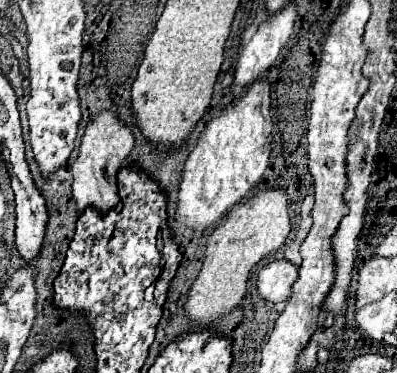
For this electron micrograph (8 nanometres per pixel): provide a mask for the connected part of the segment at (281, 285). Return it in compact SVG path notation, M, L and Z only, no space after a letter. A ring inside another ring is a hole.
M280 259L268 263L260 273L258 273L258 293L262 299L280 303L290 299L290 287L298 277L298 267Z

